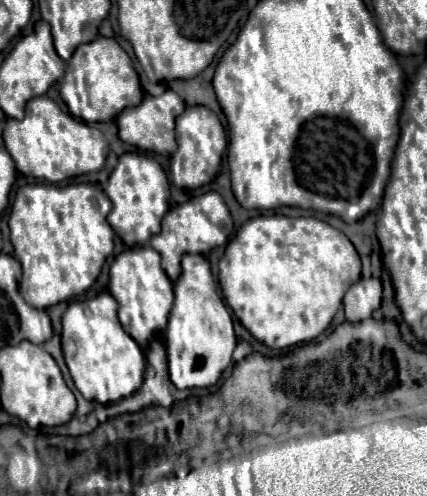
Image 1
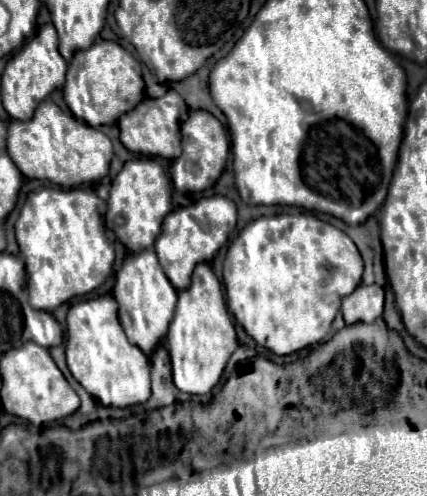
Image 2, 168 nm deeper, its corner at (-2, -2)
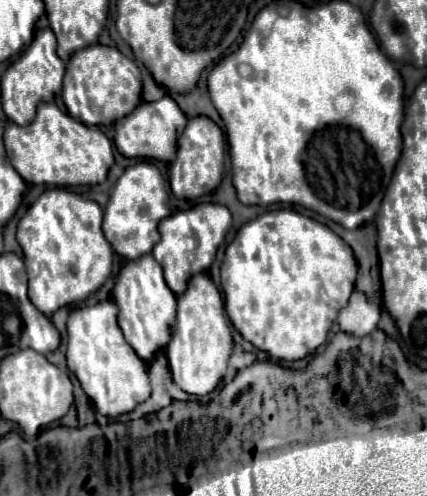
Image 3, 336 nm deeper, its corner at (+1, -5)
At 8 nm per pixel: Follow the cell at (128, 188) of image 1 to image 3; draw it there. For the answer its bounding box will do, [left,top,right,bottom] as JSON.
[102,163,170,259]

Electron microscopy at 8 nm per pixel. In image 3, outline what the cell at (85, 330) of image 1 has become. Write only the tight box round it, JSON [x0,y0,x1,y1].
[68,301,150,417]

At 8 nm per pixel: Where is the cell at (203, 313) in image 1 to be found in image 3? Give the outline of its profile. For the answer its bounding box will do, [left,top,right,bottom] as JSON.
[166,273,232,395]

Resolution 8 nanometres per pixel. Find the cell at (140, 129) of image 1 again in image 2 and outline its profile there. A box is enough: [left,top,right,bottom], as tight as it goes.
[119,90,187,160]

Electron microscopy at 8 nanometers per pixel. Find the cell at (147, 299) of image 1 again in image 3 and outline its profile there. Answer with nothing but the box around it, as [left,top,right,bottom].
[112,255,177,361]

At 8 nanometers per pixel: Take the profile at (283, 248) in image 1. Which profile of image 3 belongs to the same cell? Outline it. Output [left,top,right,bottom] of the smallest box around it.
[222,209,356,361]

